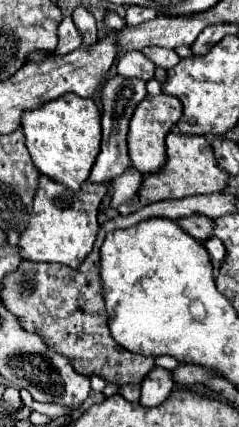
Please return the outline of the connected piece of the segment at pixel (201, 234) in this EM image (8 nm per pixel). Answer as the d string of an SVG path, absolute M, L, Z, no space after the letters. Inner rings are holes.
M192 215L192 217L178 219L178 225L182 229L186 229L186 233L190 233L198 241L206 241L206 239L212 239L214 237L214 223L212 223L210 217Z

